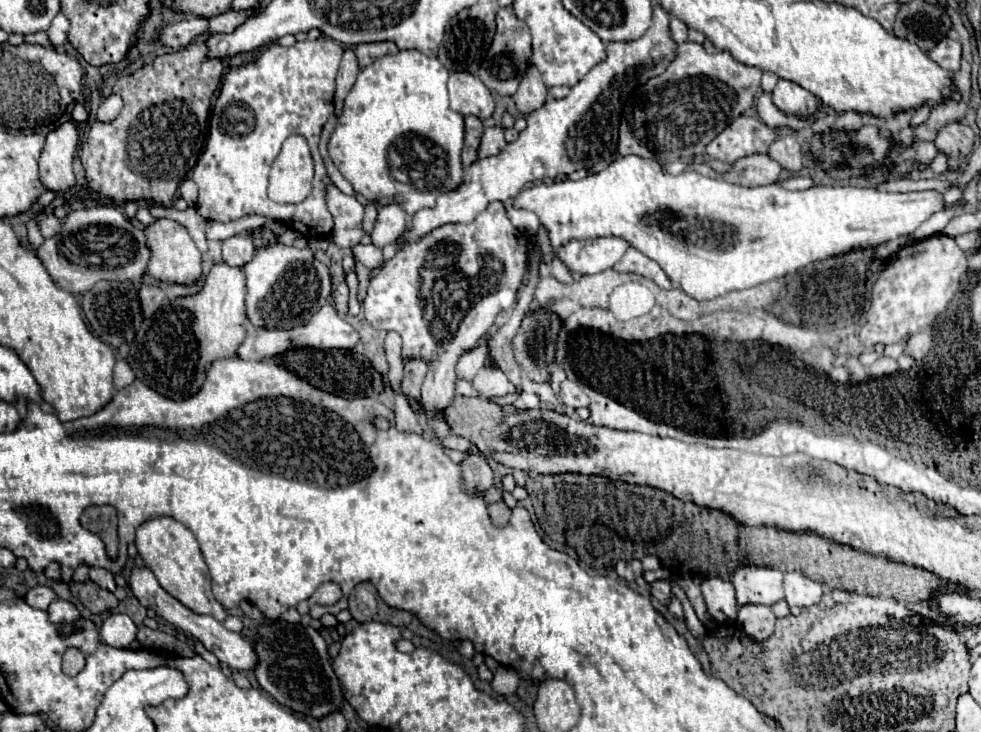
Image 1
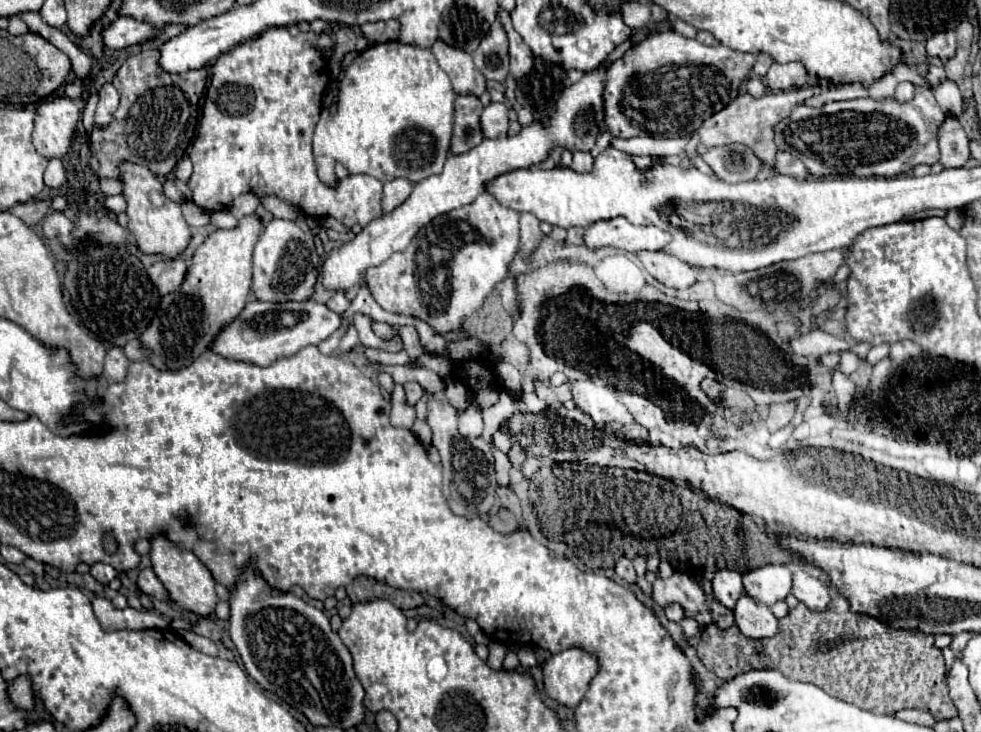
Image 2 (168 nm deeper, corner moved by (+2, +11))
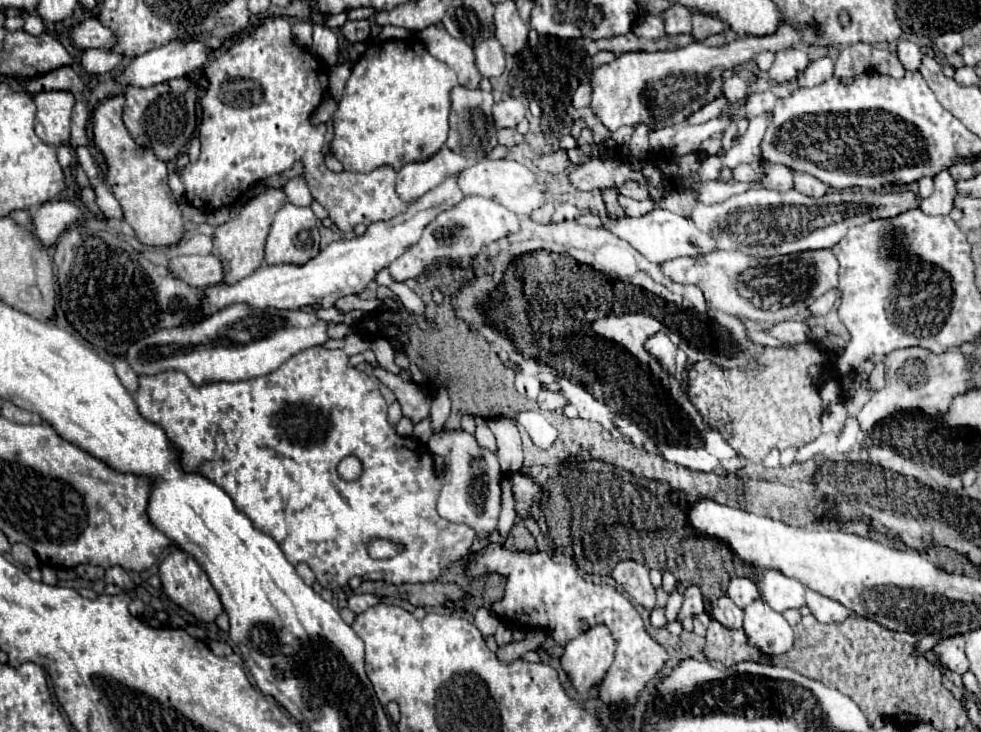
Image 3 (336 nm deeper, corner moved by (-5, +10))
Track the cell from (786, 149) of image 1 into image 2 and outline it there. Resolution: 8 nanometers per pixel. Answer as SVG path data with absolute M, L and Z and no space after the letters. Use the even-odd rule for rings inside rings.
M790 153L776 155L776 169L778 169L778 173L794 177L796 181L804 181L808 177L808 169L802 165L802 161L792 157Z

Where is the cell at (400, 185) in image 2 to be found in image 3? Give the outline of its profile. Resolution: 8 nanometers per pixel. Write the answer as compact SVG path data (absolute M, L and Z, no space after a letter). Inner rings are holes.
M443 146L433 158L429 158L429 162L409 164L397 172L397 196L403 202L413 202L425 192L433 190L437 184L441 184L449 174L459 172L463 168L467 168L467 160Z

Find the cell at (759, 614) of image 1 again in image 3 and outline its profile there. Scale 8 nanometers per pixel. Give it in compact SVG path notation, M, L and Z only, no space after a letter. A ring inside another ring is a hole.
M759 598L745 608L743 630L749 644L765 654L783 654L793 646L793 630L787 620Z

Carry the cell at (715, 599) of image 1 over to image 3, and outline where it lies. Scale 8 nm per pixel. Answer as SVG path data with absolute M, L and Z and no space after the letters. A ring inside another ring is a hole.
M731 578L729 588L727 588L727 596L739 608L745 608L749 602L759 598L759 590L757 590L757 586L749 578Z

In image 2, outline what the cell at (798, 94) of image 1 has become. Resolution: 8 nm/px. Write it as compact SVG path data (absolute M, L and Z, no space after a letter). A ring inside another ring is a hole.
M772 63L772 67L766 73L766 85L772 91L786 91L794 87L806 85L806 69L802 63Z

